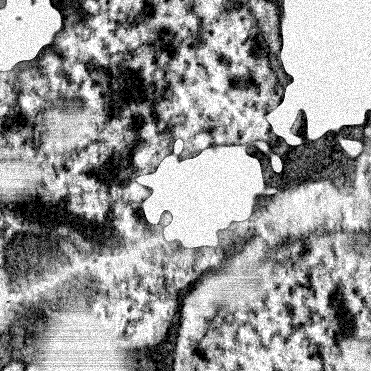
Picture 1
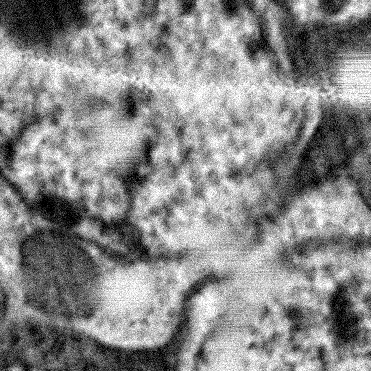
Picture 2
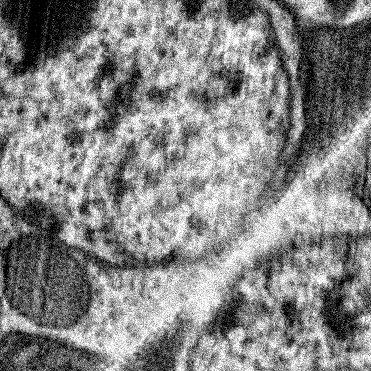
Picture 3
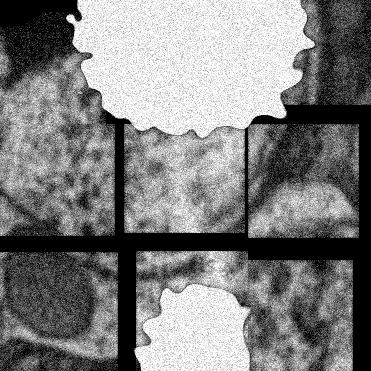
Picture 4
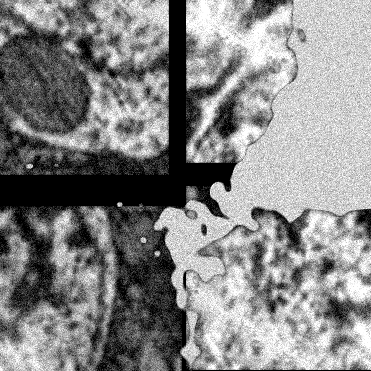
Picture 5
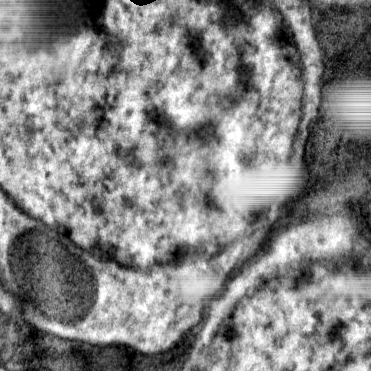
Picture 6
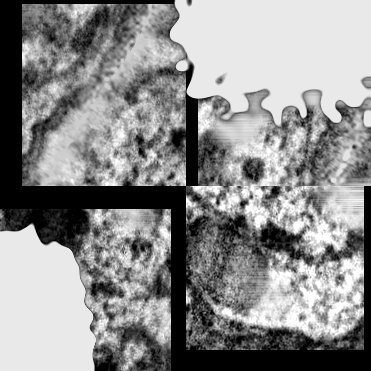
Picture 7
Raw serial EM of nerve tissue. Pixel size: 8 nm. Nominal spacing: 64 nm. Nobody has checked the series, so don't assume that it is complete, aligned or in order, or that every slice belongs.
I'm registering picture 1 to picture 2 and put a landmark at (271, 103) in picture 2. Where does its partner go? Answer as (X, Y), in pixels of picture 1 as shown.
(253, 109)

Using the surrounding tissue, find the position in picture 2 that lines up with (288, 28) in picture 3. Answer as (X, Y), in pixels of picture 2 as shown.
(283, 22)

